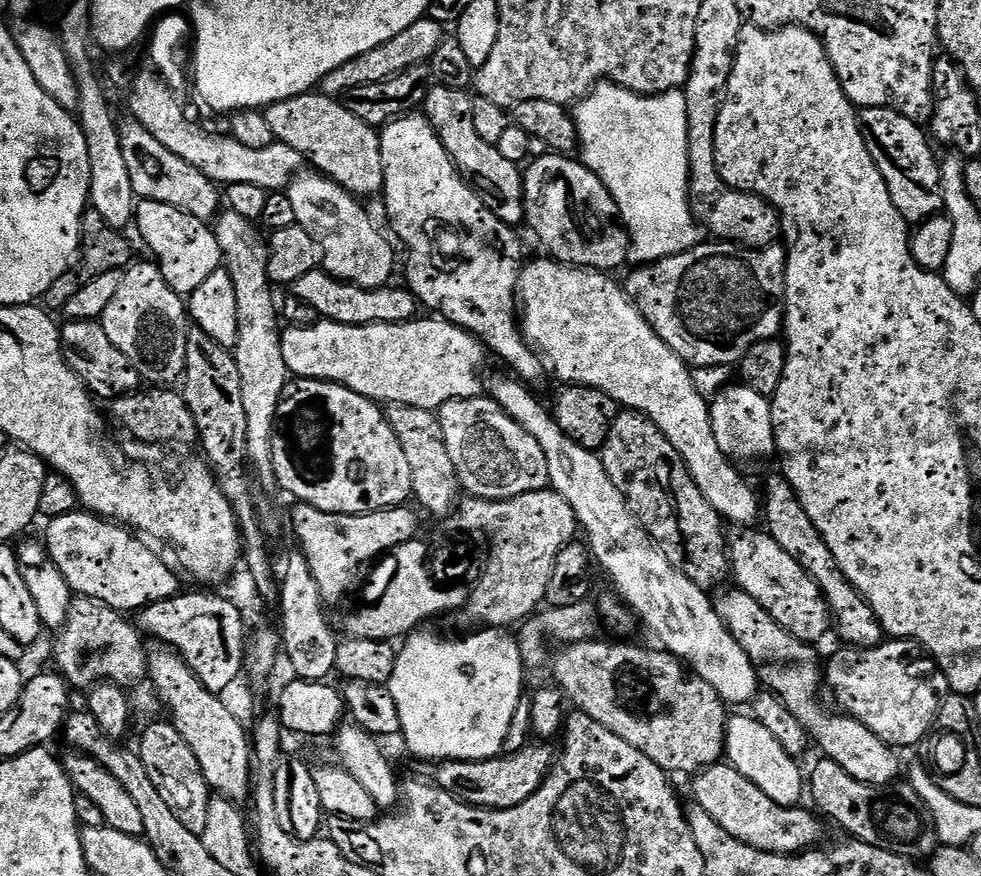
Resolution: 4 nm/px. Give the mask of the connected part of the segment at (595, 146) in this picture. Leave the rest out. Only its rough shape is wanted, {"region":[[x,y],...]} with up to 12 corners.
{"region":[[601,82],[575,105],[582,163],[628,260],[696,247],[683,91]]}

